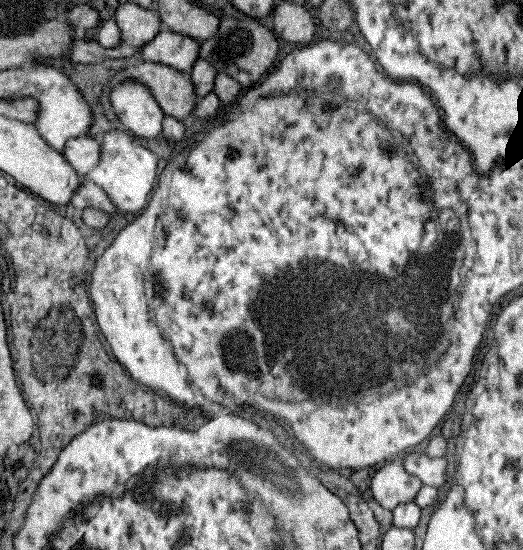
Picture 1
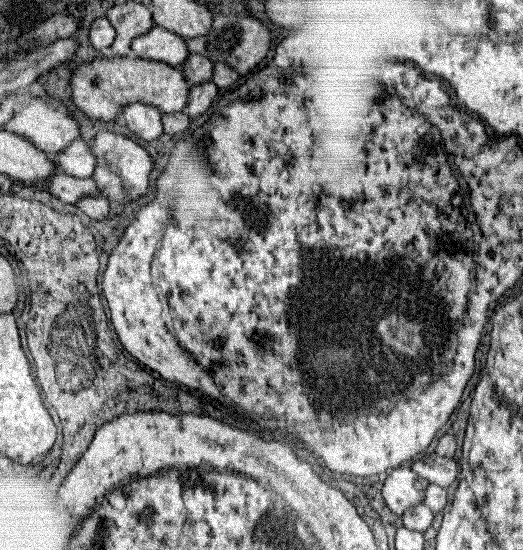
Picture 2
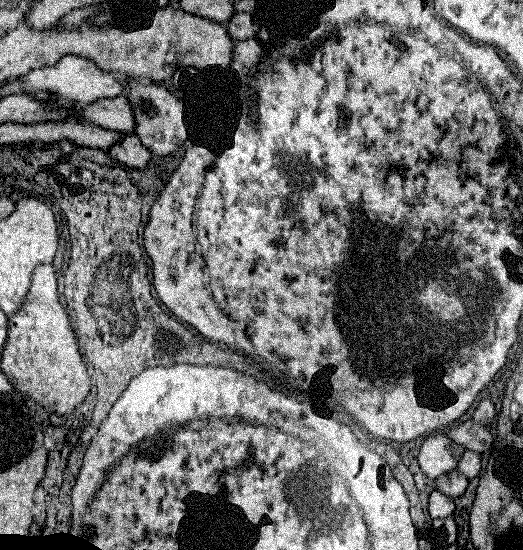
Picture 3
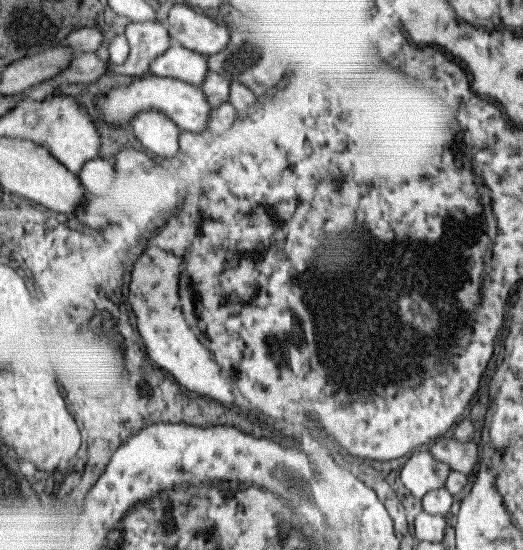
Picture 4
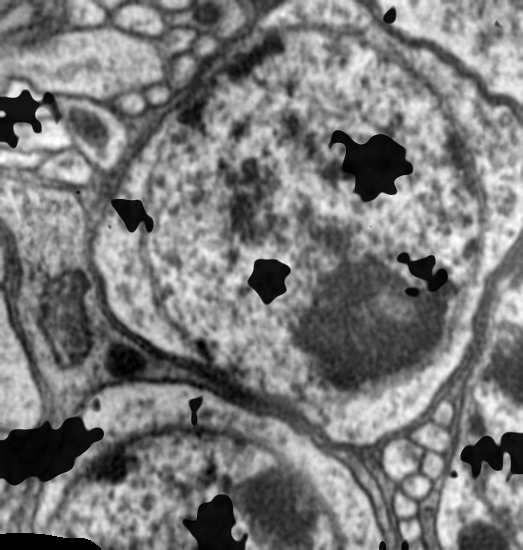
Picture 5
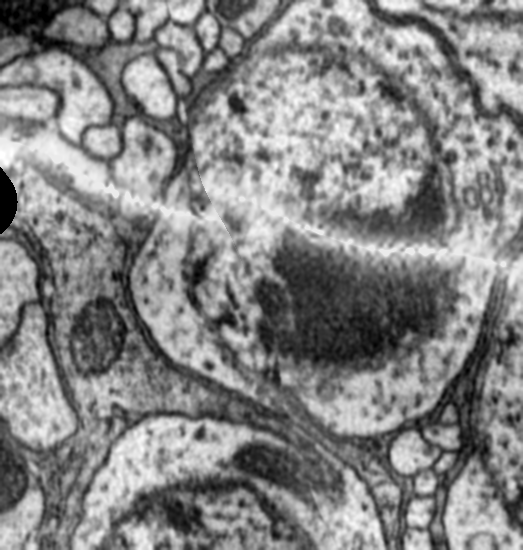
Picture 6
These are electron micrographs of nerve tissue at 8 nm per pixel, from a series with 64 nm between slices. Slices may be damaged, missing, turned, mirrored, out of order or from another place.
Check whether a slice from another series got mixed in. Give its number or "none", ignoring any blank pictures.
none

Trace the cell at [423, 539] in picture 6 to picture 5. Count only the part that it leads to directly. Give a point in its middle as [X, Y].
[410, 530]

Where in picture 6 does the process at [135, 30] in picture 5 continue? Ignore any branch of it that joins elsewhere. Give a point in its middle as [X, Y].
[178, 4]

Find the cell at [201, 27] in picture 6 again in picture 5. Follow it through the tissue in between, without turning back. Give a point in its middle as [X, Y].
[174, 42]

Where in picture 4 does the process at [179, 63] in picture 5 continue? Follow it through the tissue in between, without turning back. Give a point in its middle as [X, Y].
[221, 119]

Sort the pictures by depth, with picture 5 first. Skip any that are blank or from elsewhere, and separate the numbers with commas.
5, 3, 2, 4, 1, 6

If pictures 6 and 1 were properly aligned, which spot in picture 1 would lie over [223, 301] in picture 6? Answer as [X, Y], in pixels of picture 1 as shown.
[186, 315]

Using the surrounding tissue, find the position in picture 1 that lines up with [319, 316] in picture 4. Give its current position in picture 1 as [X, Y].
[276, 345]

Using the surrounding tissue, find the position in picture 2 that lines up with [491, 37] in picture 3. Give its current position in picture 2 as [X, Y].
[439, 70]

